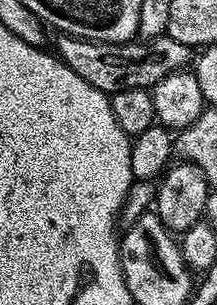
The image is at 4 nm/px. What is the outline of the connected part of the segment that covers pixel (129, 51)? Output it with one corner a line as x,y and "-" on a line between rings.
58,34
56,54
87,85
95,85
95,89
104,91
112,97
116,91
123,89
151,89
163,77
188,68
191,63
191,48
179,45
171,36
163,34
157,39
130,41
127,43
96,43
93,39
81,39
77,35

